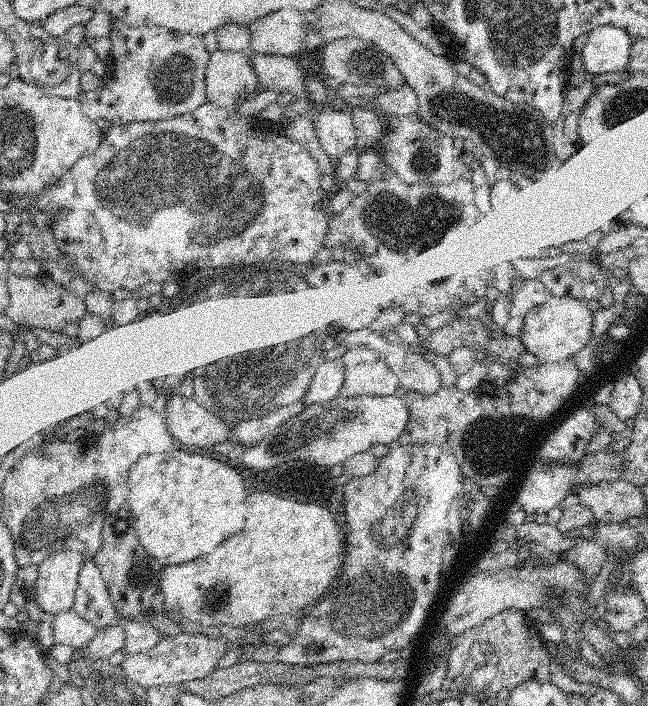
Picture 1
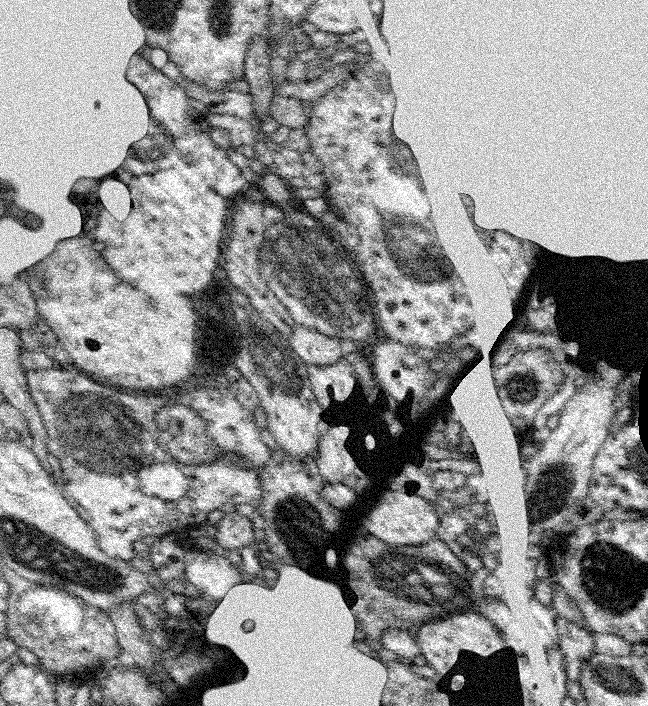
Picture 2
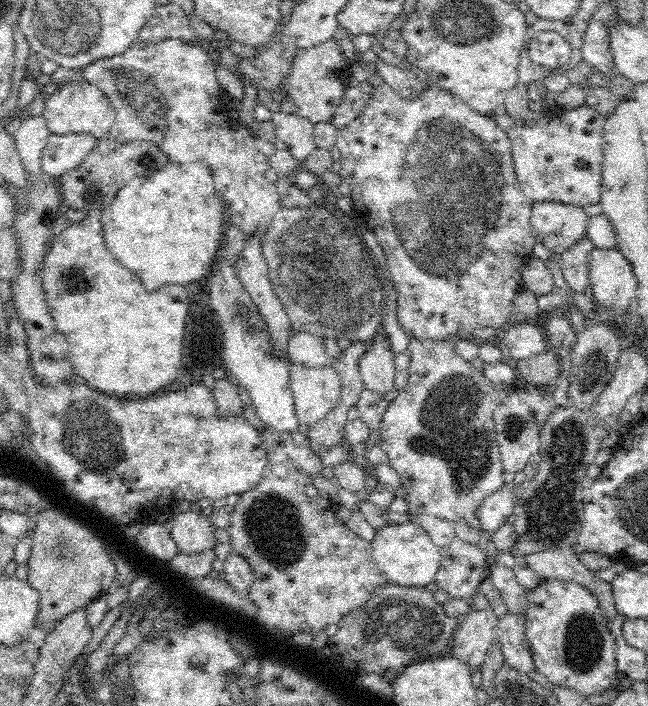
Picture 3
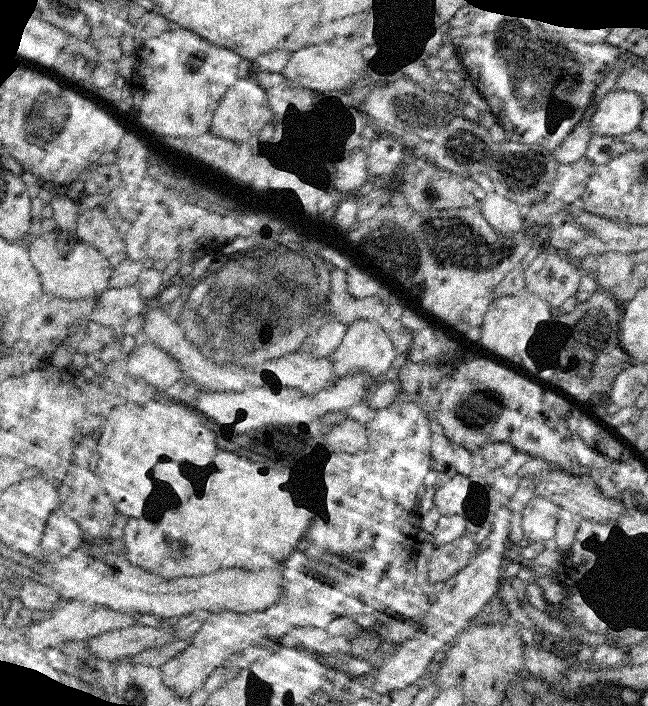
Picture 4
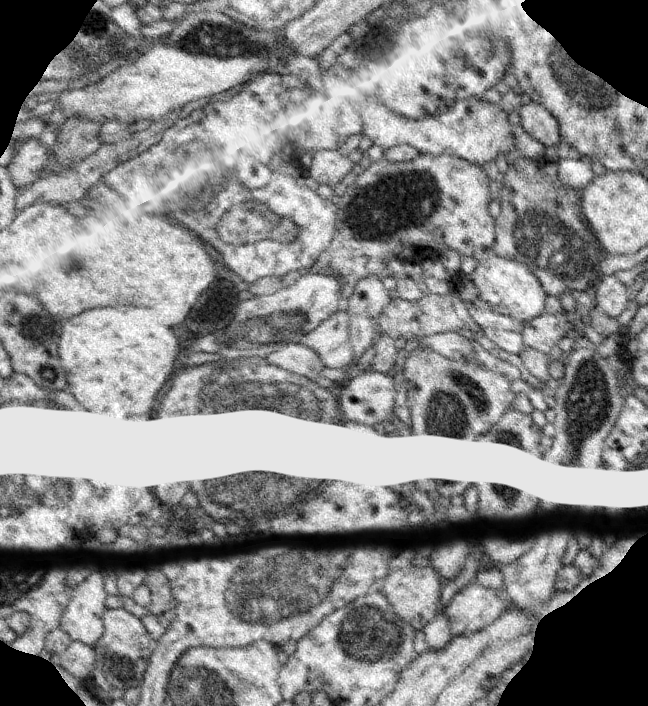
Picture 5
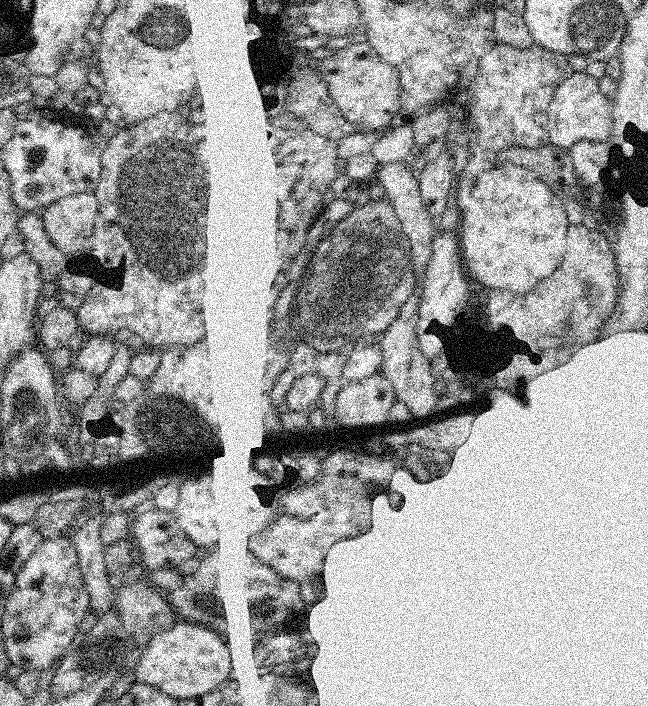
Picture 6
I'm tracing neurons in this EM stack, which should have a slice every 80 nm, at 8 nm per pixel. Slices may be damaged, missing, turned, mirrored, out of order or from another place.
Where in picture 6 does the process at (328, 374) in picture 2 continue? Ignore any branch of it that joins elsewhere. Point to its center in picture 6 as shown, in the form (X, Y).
(363, 406)

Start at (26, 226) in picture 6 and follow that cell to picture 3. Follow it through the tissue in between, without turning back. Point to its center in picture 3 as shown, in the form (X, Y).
(575, 264)

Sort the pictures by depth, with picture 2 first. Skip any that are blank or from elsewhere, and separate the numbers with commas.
2, 5, 1, 3, 4, 6

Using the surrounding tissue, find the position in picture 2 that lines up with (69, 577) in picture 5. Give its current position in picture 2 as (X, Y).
(250, 26)

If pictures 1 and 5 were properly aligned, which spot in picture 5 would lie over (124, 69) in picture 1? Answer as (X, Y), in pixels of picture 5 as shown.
(338, 682)

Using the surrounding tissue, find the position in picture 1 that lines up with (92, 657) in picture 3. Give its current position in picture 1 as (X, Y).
(587, 635)

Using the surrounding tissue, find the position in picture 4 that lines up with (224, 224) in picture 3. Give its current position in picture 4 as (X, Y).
(174, 397)

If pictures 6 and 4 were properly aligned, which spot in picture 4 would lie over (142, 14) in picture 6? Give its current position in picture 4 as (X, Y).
(40, 95)

